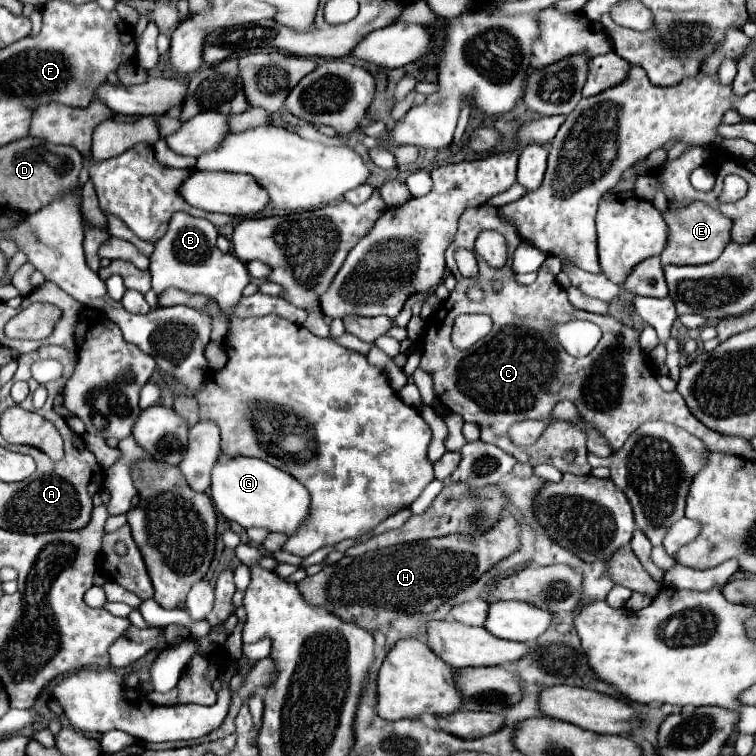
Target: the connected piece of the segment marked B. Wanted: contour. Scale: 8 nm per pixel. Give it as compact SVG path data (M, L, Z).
M183 212L175 214L165 236L155 242L155 252L151 254L149 272L153 276L153 292L161 294L165 288L181 288L185 292L205 294L217 300L219 310L225 316L231 316L239 304L239 298L243 296L243 288L249 284L249 272L245 262L233 254L223 254L215 246L215 240L217 228L211 222Z

